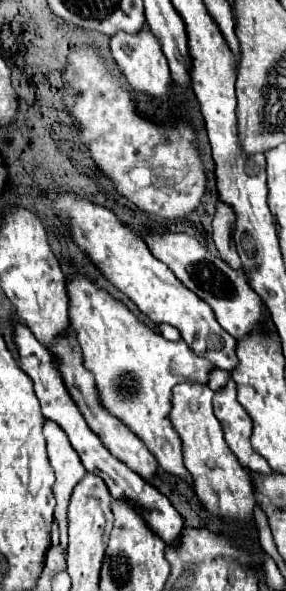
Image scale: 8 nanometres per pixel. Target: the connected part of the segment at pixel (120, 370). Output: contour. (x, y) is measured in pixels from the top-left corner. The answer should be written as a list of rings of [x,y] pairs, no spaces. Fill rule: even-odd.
[[[83,275],[73,277],[67,293],[69,317],[85,353],[85,367],[95,375],[103,407],[133,429],[149,451],[155,453],[155,459],[165,471],[193,483],[183,465],[181,441],[169,421],[171,389],[183,381],[207,384],[215,365],[205,361],[205,357],[193,355],[185,341],[167,341],[159,333],[153,333],[121,301],[95,287]]]

